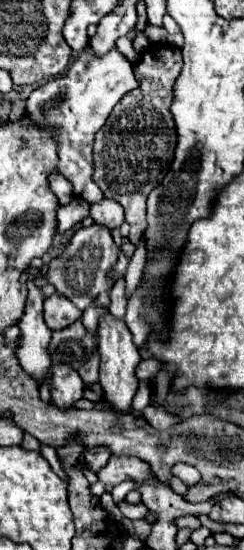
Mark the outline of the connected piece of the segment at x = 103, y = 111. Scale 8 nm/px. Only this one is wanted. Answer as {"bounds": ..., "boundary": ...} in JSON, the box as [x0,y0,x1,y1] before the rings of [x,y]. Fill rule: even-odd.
{"bounds":[26,49,136,203],"boundary":[[[84,49],[72,63],[68,73],[34,89],[26,101],[26,119],[38,125],[38,129],[50,131],[52,139],[58,143],[60,173],[72,183],[74,195],[86,199],[88,203],[96,203],[104,197],[102,189],[92,179],[94,135],[106,123],[114,105],[132,89],[136,89],[132,63],[122,53],[118,53],[118,49],[110,51],[104,57],[94,57],[90,49]]]}

